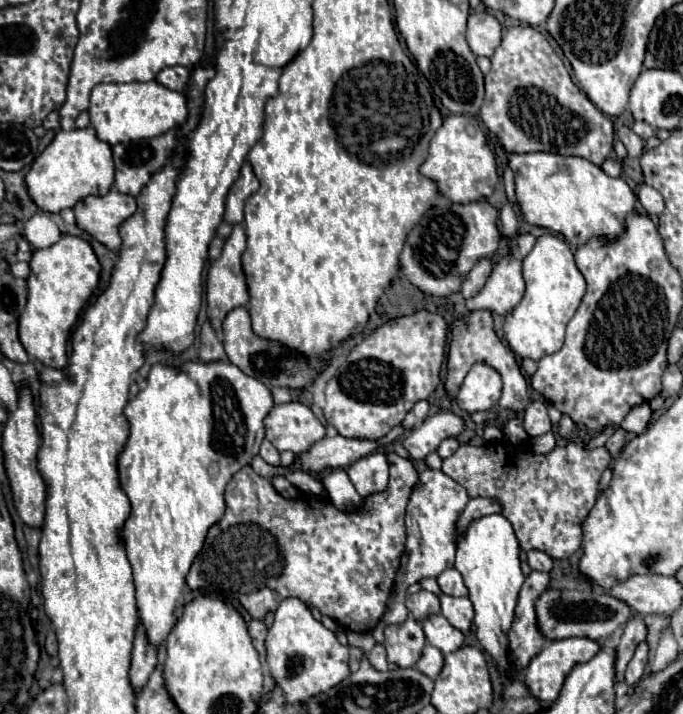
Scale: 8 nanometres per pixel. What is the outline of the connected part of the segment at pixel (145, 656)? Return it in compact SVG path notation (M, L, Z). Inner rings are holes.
M139 625L137 633L135 633L131 669L129 669L129 679L131 679L135 693L139 693L139 689L143 689L143 685L147 683L147 677L153 673L155 665L157 665L157 649L147 641L145 629Z

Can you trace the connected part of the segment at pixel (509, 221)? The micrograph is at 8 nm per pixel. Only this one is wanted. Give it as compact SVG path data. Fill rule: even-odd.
M505 203L501 213L499 213L499 219L501 219L501 225L503 225L503 235L505 237L513 237L515 231L517 231L517 215L515 215L515 209L511 203Z

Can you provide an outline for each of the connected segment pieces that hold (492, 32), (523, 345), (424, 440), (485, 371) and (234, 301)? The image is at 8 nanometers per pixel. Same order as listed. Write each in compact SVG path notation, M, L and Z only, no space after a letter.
M471 13L467 23L467 43L475 55L491 57L501 43L501 23L489 13Z
M551 233L541 235L531 253L523 259L523 279L527 285L525 297L505 317L503 335L515 355L539 361L543 355L551 355L561 349L565 325L575 315L585 295L585 279L573 261L569 245Z
M441 411L425 419L423 425L415 427L413 431L407 431L403 439L403 447L407 449L409 457L413 457L413 461L421 461L429 453L437 451L439 443L445 437L457 437L463 431L465 431L465 421L459 415L451 411Z
M475 363L457 393L457 403L467 413L489 411L501 397L501 375L487 363Z
M233 225L233 233L225 241L221 257L211 263L209 273L207 273L207 315L209 315L211 327L217 333L221 333L221 323L231 309L245 307L249 303L247 281L245 281L245 273L243 273L243 267L241 267L241 255L245 251L245 243L247 243L247 237L245 237L243 225Z

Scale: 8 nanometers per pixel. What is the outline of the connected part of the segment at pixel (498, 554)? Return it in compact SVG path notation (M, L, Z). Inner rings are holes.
M487 515L471 521L457 539L455 569L463 575L469 589L469 599L475 607L477 639L485 651L493 657L501 671L509 669L507 657L507 633L513 623L513 613L523 585L523 573L519 567L519 541L511 523L503 515Z

